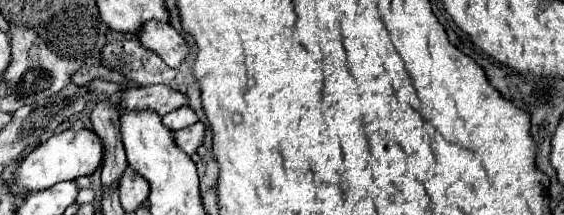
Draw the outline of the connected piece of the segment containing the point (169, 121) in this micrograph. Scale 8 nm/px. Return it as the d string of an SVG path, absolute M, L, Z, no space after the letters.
M179 107L179 109L171 111L171 113L167 113L161 121L163 121L163 125L165 125L167 129L179 131L179 129L183 129L183 127L189 127L189 125L197 123L197 115L195 115L193 109L189 109L189 107Z

